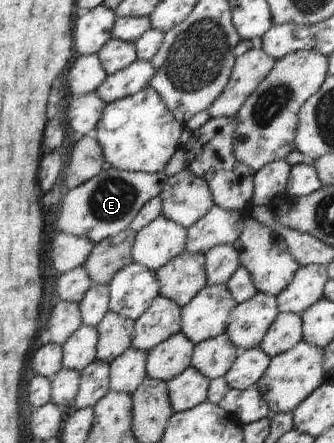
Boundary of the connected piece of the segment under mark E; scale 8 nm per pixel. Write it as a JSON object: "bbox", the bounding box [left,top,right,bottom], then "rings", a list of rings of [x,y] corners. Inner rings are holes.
{"bbox":[57,167,167,245],"rings":[[[105,167],[101,174],[65,194],[57,227],[63,234],[91,240],[94,245],[129,229],[131,220],[152,198],[159,197],[167,180],[163,173],[129,172]]]}

